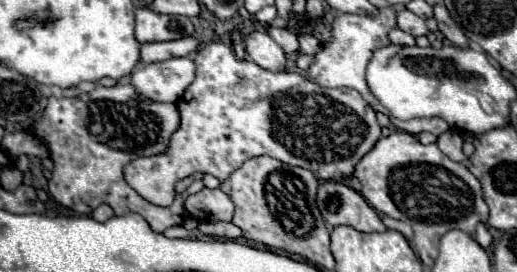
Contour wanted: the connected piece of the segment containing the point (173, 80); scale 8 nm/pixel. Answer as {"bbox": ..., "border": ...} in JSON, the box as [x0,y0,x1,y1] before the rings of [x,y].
{"bbox":[129,56,195,102],"border":[[[187,56],[145,64],[129,74],[137,94],[153,102],[177,102],[193,78],[195,64]]]}

